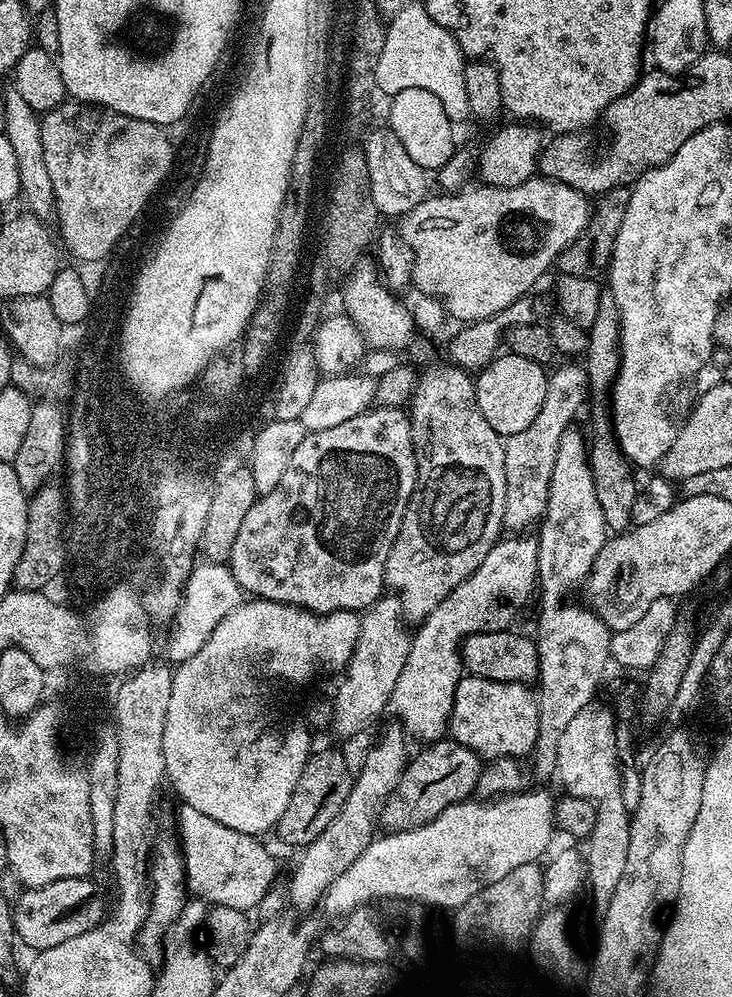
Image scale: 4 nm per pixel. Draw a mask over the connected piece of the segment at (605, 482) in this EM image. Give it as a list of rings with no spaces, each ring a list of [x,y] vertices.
[[[601,291],[598,315],[594,318],[592,327],[588,329],[588,351],[582,363],[588,375],[590,408],[592,404],[592,436],[590,432],[588,465],[594,478],[594,490],[598,493],[598,506],[602,506],[602,518],[609,533],[619,534],[633,527],[632,515],[638,479],[636,480],[634,465],[625,456],[612,426],[609,400],[612,384],[620,374],[620,311],[611,291]]]

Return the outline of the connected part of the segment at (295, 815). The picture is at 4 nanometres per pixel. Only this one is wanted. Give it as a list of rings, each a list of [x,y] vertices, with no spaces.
[[[332,748],[313,751],[302,770],[302,778],[298,778],[298,786],[294,786],[294,794],[290,794],[290,802],[286,810],[282,810],[282,818],[276,823],[275,835],[280,835],[288,844],[306,846],[330,826],[330,822],[342,810],[342,802],[352,789],[353,769],[348,769],[348,760],[340,752]]]

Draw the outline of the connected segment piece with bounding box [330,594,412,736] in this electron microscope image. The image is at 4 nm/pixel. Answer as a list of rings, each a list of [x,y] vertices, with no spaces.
[[[385,594],[363,609],[356,649],[342,673],[344,681],[336,688],[336,701],[330,704],[330,728],[338,735],[352,736],[362,731],[383,708],[385,711],[389,707],[398,674],[402,674],[410,654],[412,636],[407,627],[399,595]]]

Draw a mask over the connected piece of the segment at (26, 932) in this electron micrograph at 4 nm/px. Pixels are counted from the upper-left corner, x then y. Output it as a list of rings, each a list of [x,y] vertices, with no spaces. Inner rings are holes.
[[[66,878],[50,882],[48,886],[24,888],[21,893],[20,897],[15,897],[12,905],[16,939],[21,945],[25,944],[36,952],[59,946],[69,938],[78,938],[78,934],[99,928],[101,920],[106,916],[104,896],[92,878]]]

